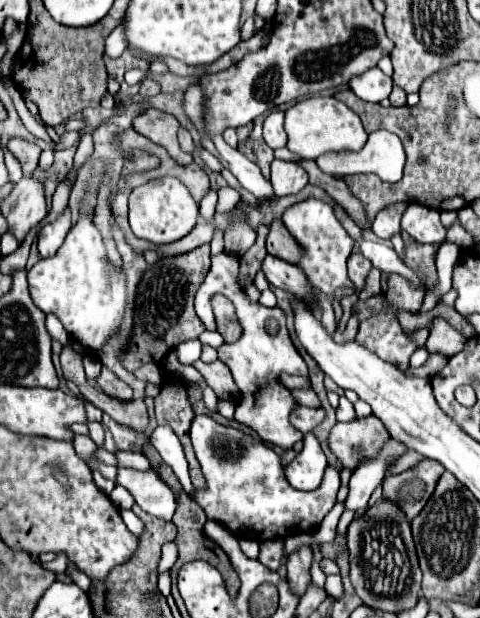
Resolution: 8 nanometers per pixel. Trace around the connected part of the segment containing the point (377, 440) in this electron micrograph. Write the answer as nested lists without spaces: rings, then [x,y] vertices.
[[[370,415],[348,423],[336,423],[330,431],[328,445],[342,467],[353,471],[364,457],[375,457],[388,439],[390,435],[384,423]]]

